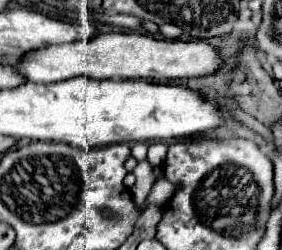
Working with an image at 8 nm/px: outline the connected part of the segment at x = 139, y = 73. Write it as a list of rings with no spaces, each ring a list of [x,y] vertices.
[[[106,33],[96,35],[88,43],[62,43],[52,45],[50,49],[38,49],[38,53],[30,53],[20,61],[18,71],[32,83],[56,83],[72,77],[92,77],[92,79],[190,79],[190,77],[206,77],[224,67],[220,59],[220,51],[204,41],[180,41],[180,39],[154,39],[142,33]]]

